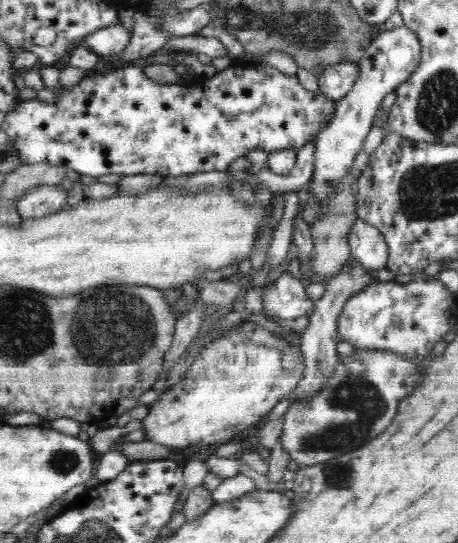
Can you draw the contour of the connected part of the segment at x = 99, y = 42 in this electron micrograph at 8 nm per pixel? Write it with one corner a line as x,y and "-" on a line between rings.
118,18
117,23
111,27
102,27
99,31
92,33
84,47
96,53
98,58
112,60
128,46
132,35

